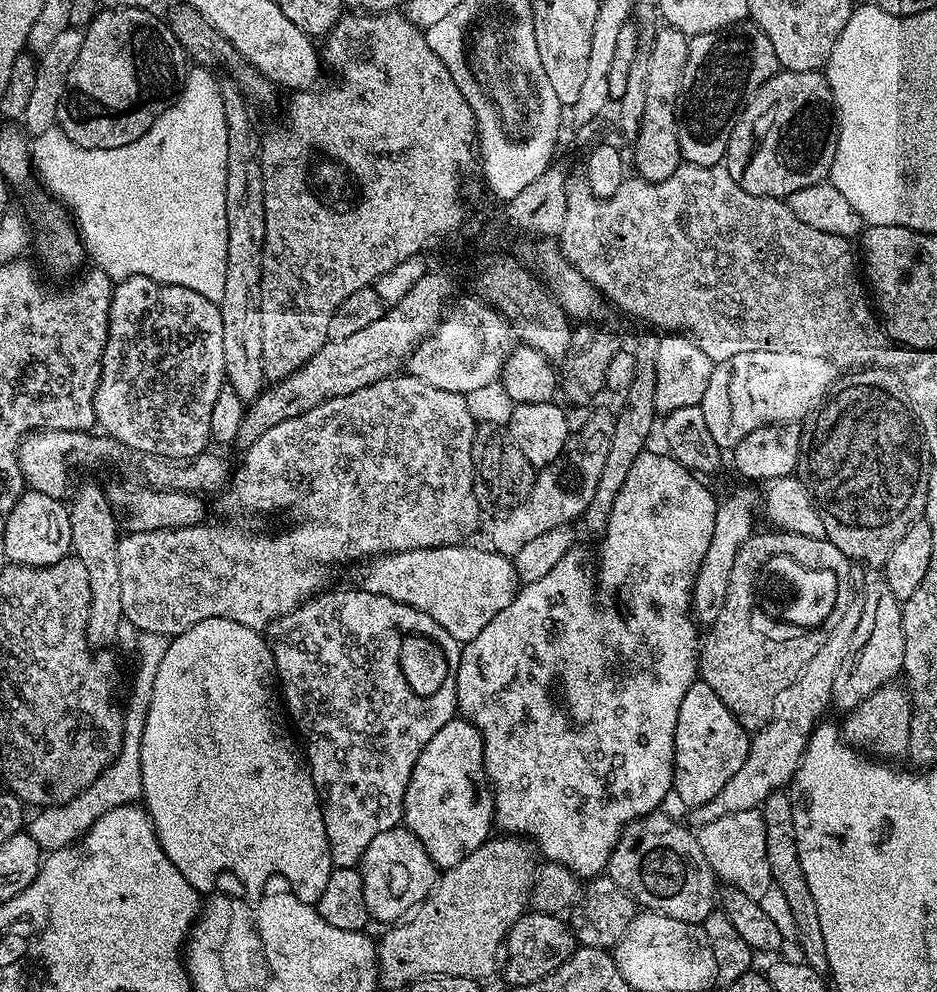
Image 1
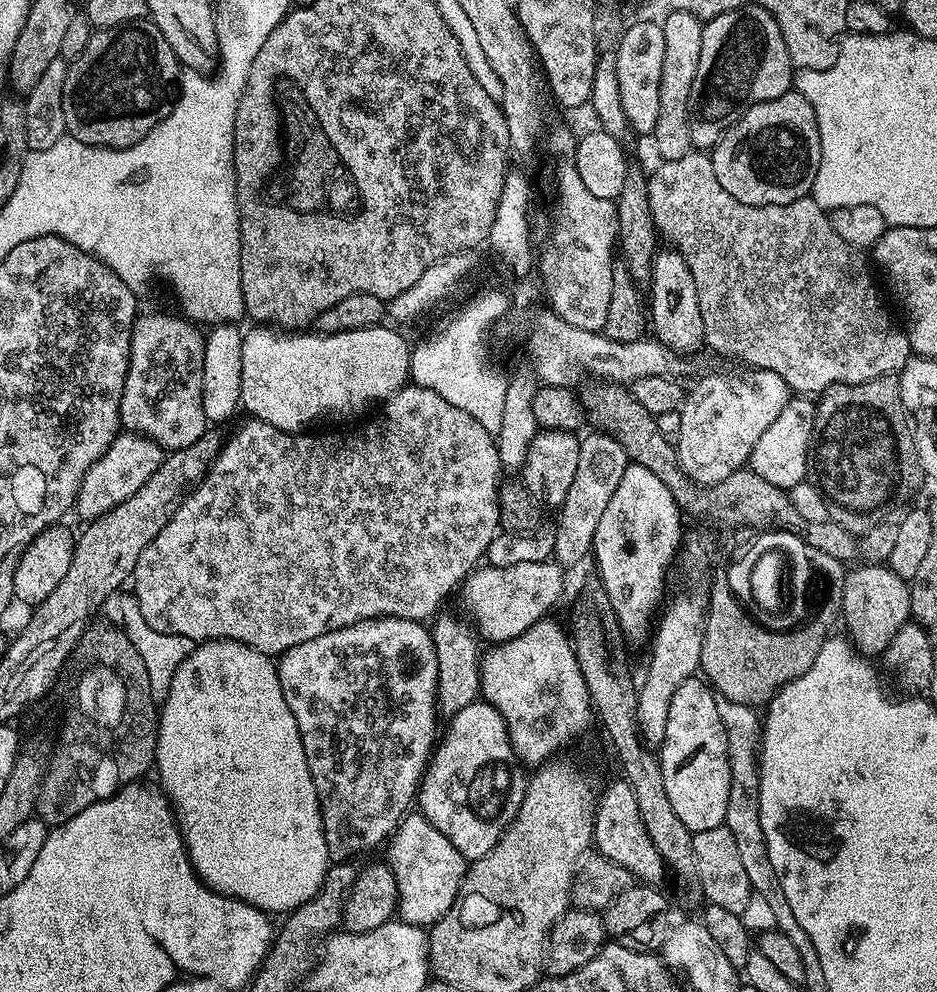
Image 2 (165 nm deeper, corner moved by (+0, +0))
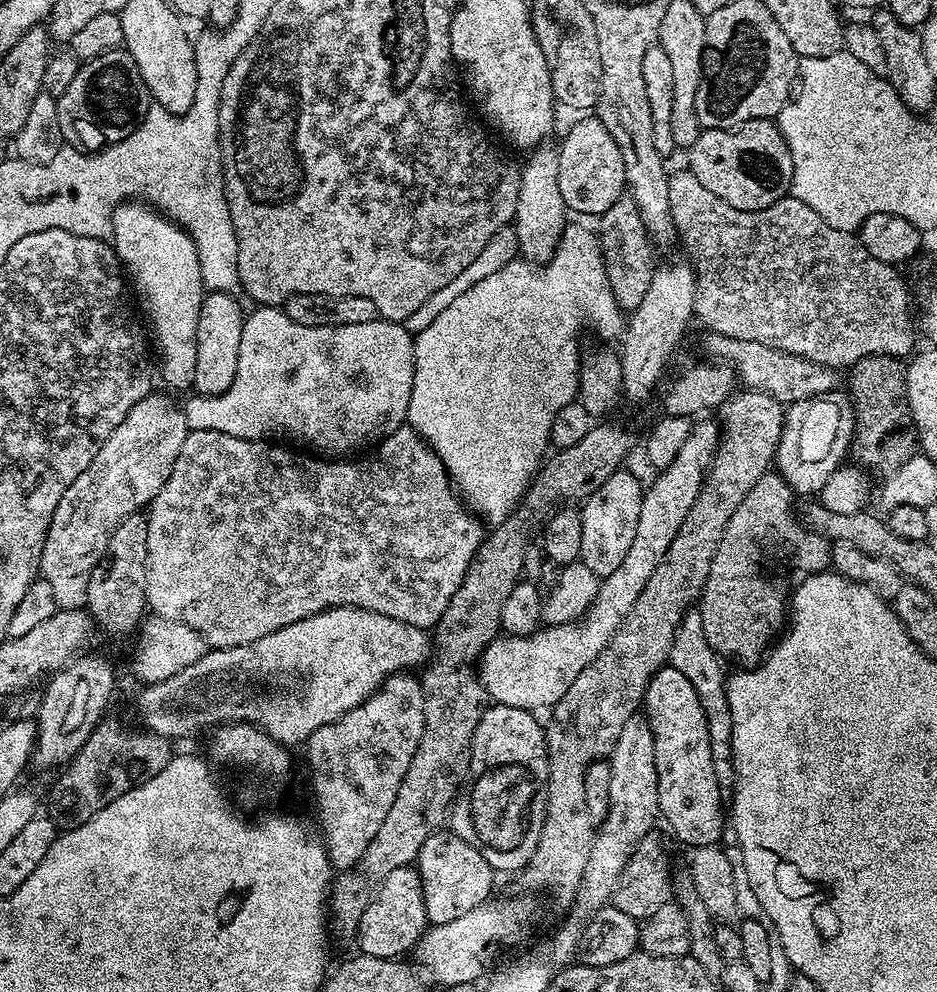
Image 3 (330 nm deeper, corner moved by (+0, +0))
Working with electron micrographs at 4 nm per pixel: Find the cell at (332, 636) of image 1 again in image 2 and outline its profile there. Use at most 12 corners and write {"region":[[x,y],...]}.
{"region":[[421,621],[280,653],[329,857],[381,847],[434,751]]}

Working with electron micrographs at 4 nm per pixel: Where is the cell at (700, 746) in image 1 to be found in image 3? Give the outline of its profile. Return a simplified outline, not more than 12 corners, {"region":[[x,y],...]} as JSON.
{"region":[[659,668],[642,701],[660,816],[689,849],[726,832],[694,686]]}

